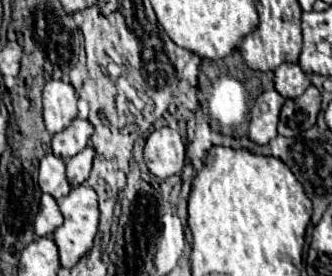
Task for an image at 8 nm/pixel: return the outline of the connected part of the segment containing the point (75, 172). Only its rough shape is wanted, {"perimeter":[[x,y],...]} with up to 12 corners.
{"perimeter":[[95,150],[65,160],[71,188],[87,182]]}

